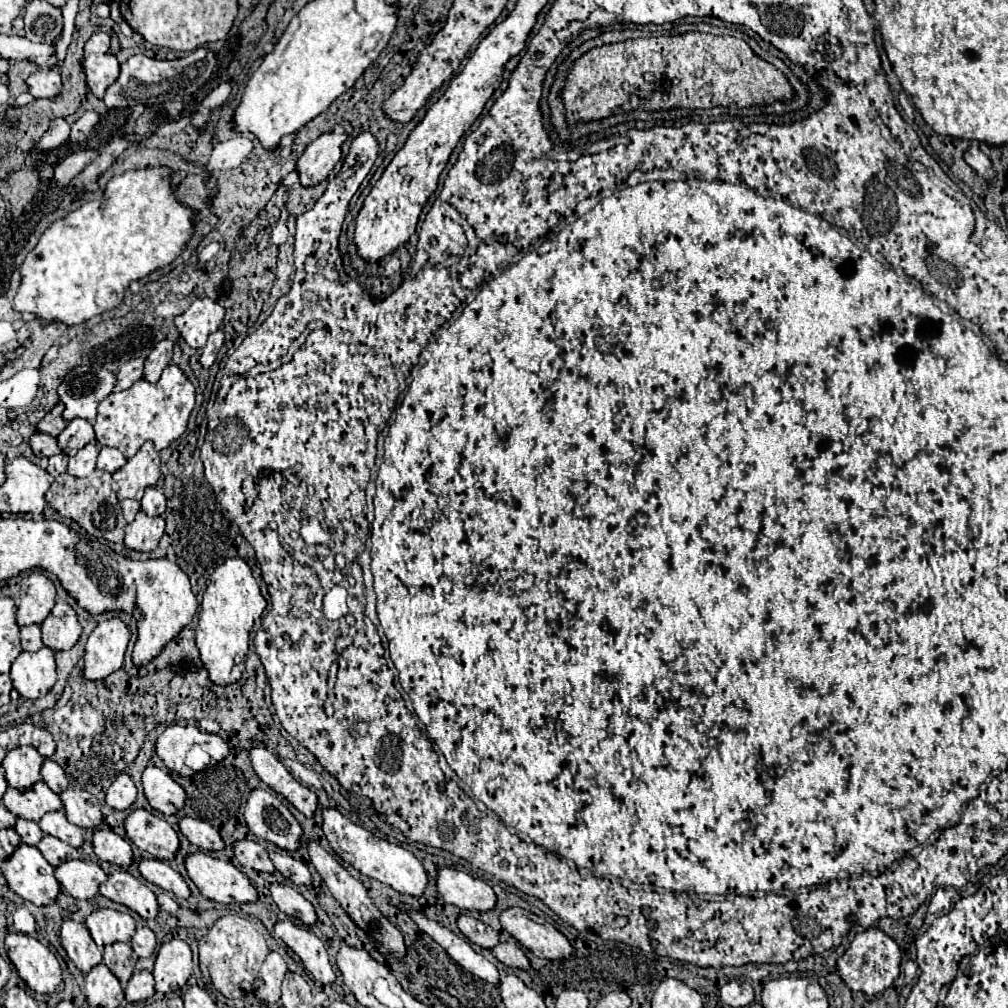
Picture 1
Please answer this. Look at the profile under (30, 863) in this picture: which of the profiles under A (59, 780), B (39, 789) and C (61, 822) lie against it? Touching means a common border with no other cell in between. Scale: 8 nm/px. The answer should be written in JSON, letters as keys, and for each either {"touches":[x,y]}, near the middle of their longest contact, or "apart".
{"A":"apart","B":"apart","C":"apart"}

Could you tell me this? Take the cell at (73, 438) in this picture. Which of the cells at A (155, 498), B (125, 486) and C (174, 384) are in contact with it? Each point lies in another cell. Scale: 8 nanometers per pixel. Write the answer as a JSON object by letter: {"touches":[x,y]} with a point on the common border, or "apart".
{"A":"apart","B":"apart","C":{"touches":[93,431]}}

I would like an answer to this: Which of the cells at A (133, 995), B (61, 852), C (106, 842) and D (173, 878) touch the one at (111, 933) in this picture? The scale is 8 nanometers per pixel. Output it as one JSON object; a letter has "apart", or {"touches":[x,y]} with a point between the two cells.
{"A":"apart","B":"apart","C":"apart","D":"apart"}

